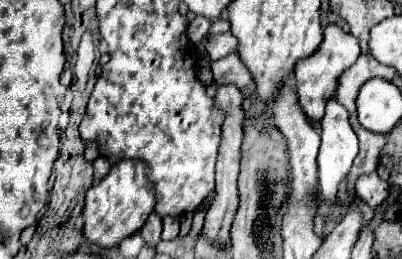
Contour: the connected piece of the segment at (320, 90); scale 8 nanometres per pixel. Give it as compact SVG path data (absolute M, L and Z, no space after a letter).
M328 23L324 27L324 39L320 43L320 47L300 59L296 65L294 65L294 79L296 79L296 91L298 91L298 99L300 99L300 105L304 107L304 113L308 115L310 121L318 121L322 119L324 115L324 103L334 97L334 91L336 91L336 79L340 77L340 71L348 69L354 59L360 55L360 45L356 43L356 37L350 35L350 33L344 33L338 25L334 23Z

